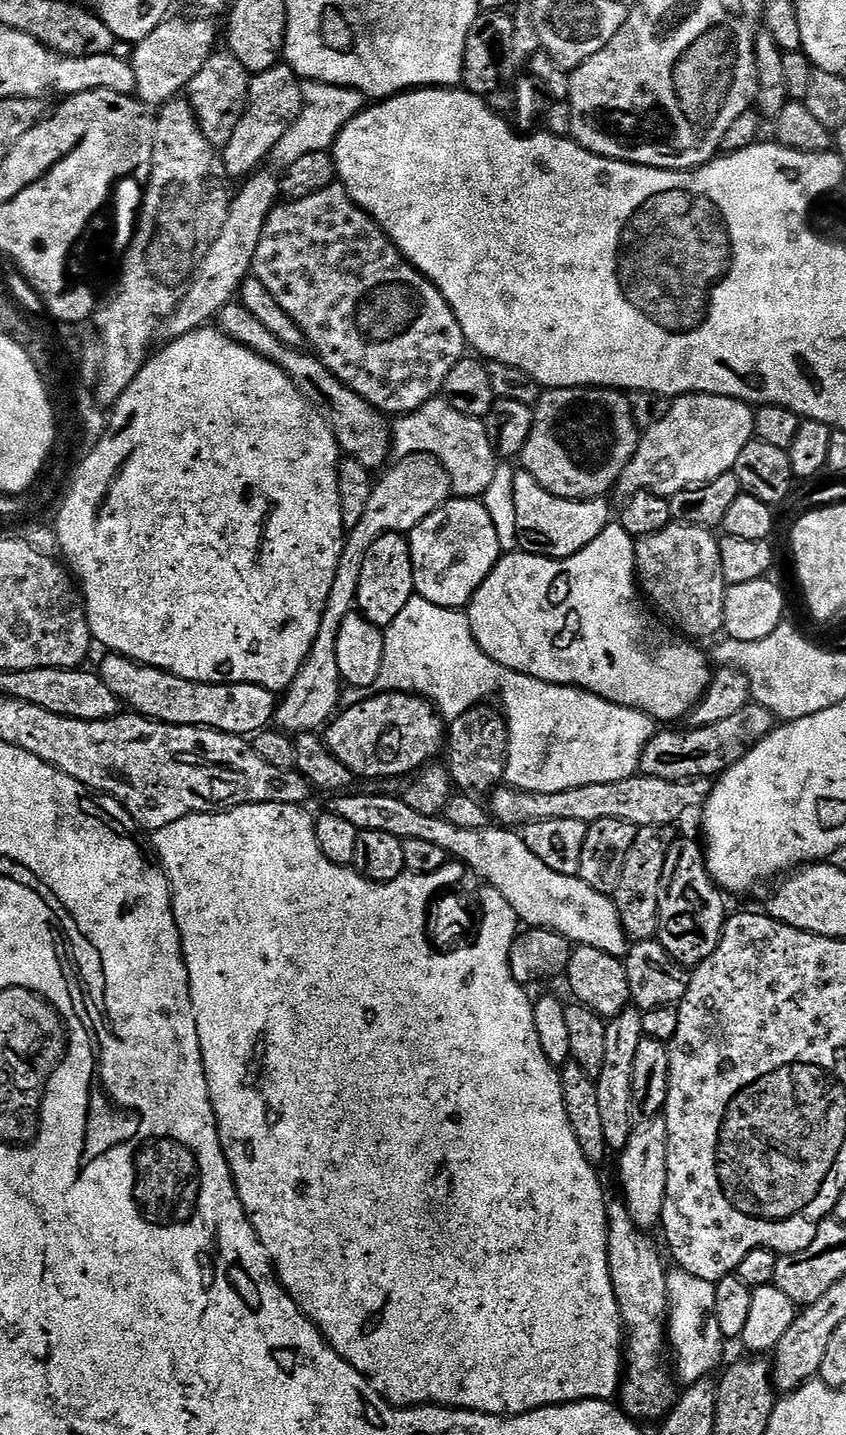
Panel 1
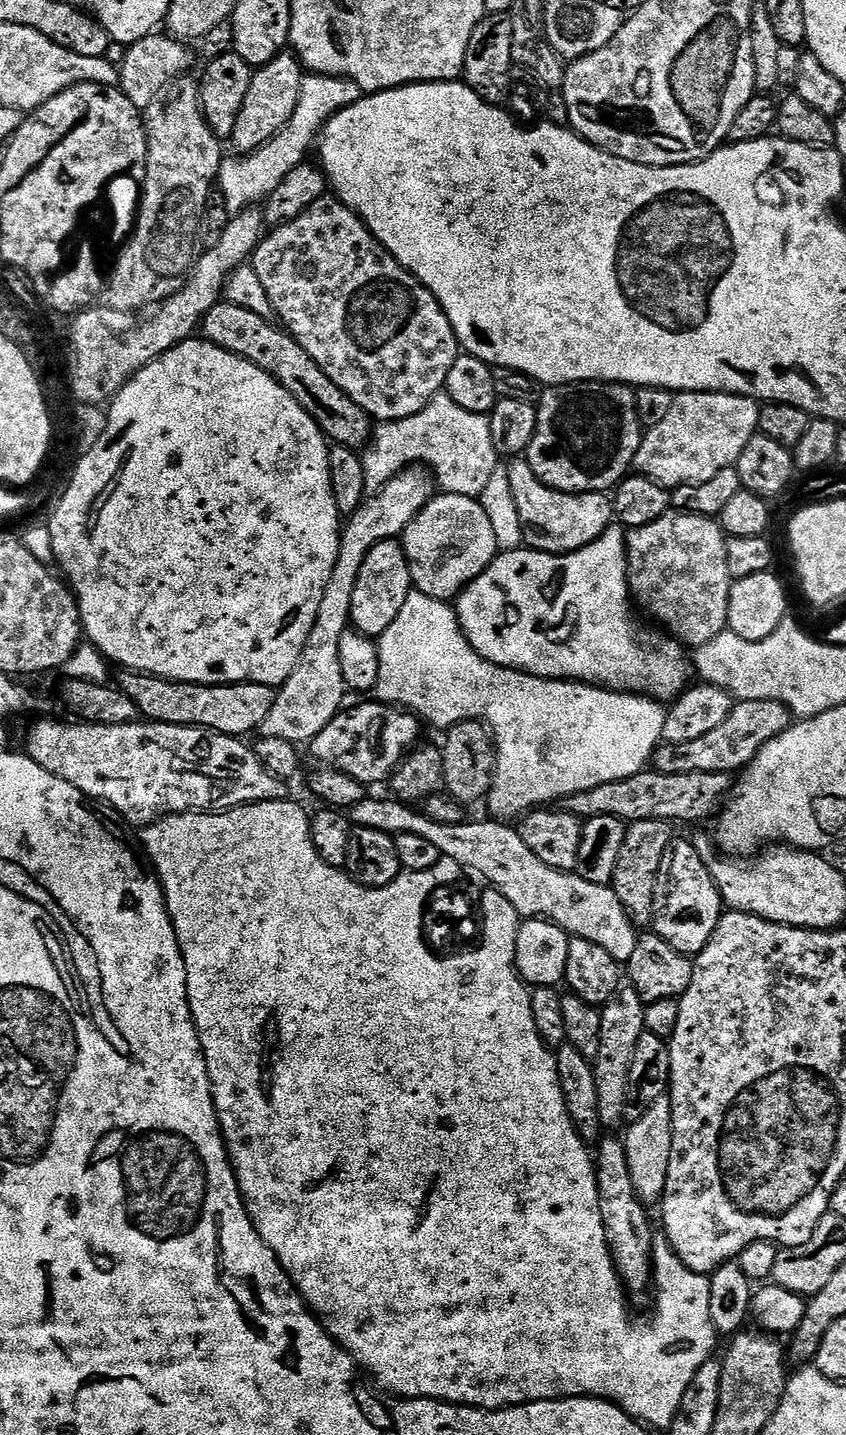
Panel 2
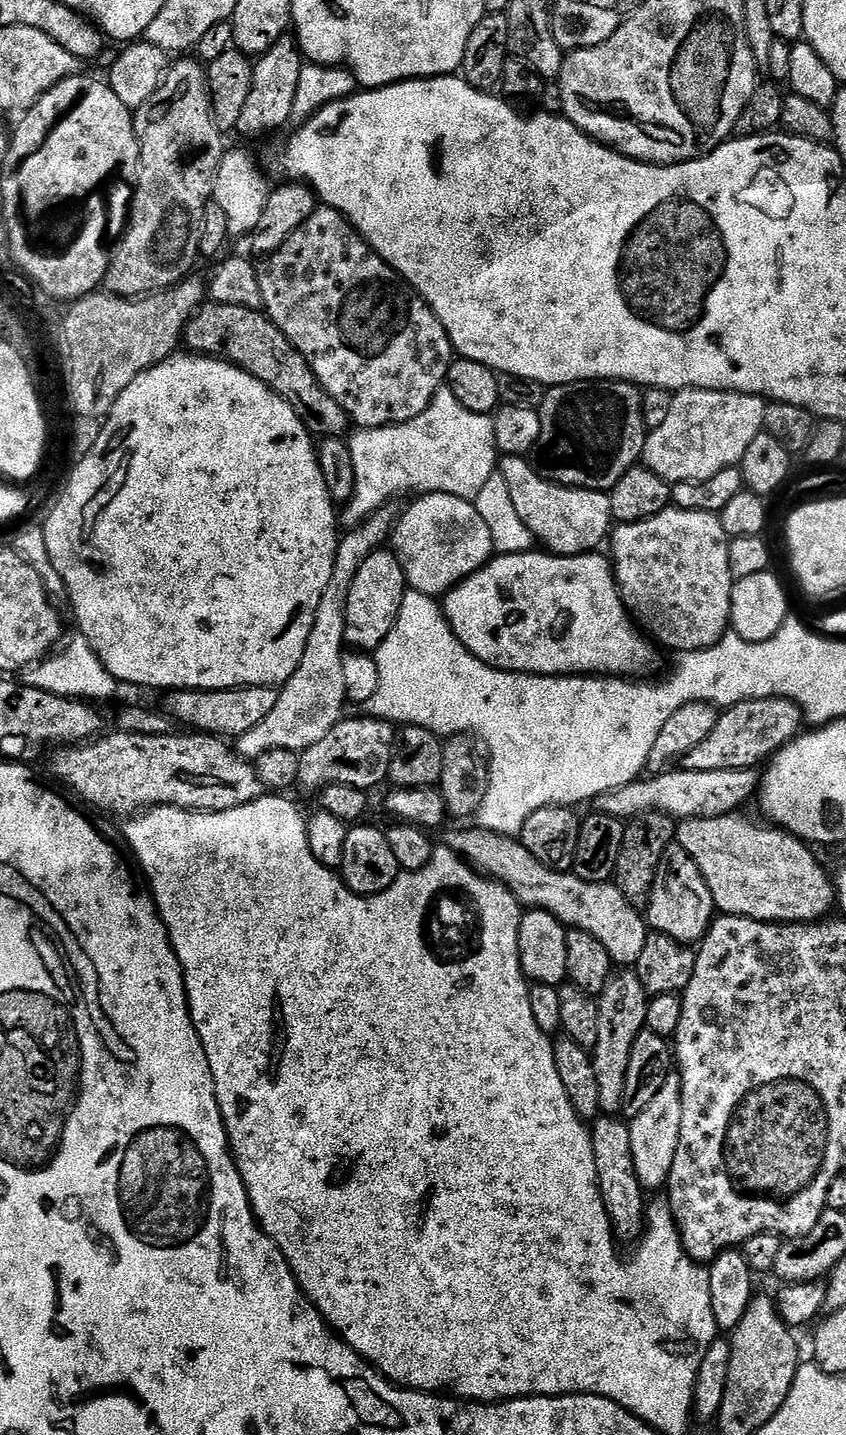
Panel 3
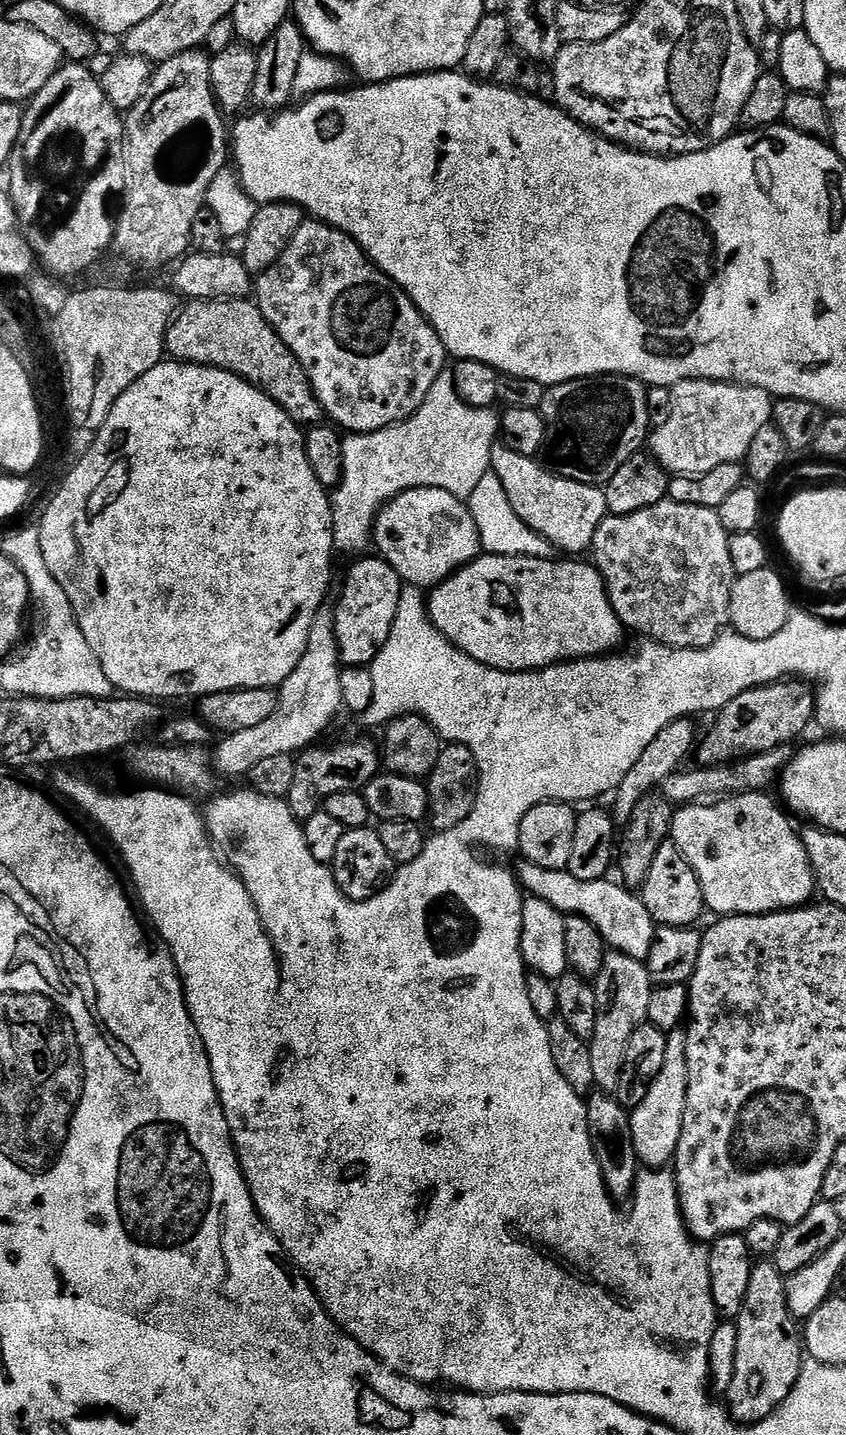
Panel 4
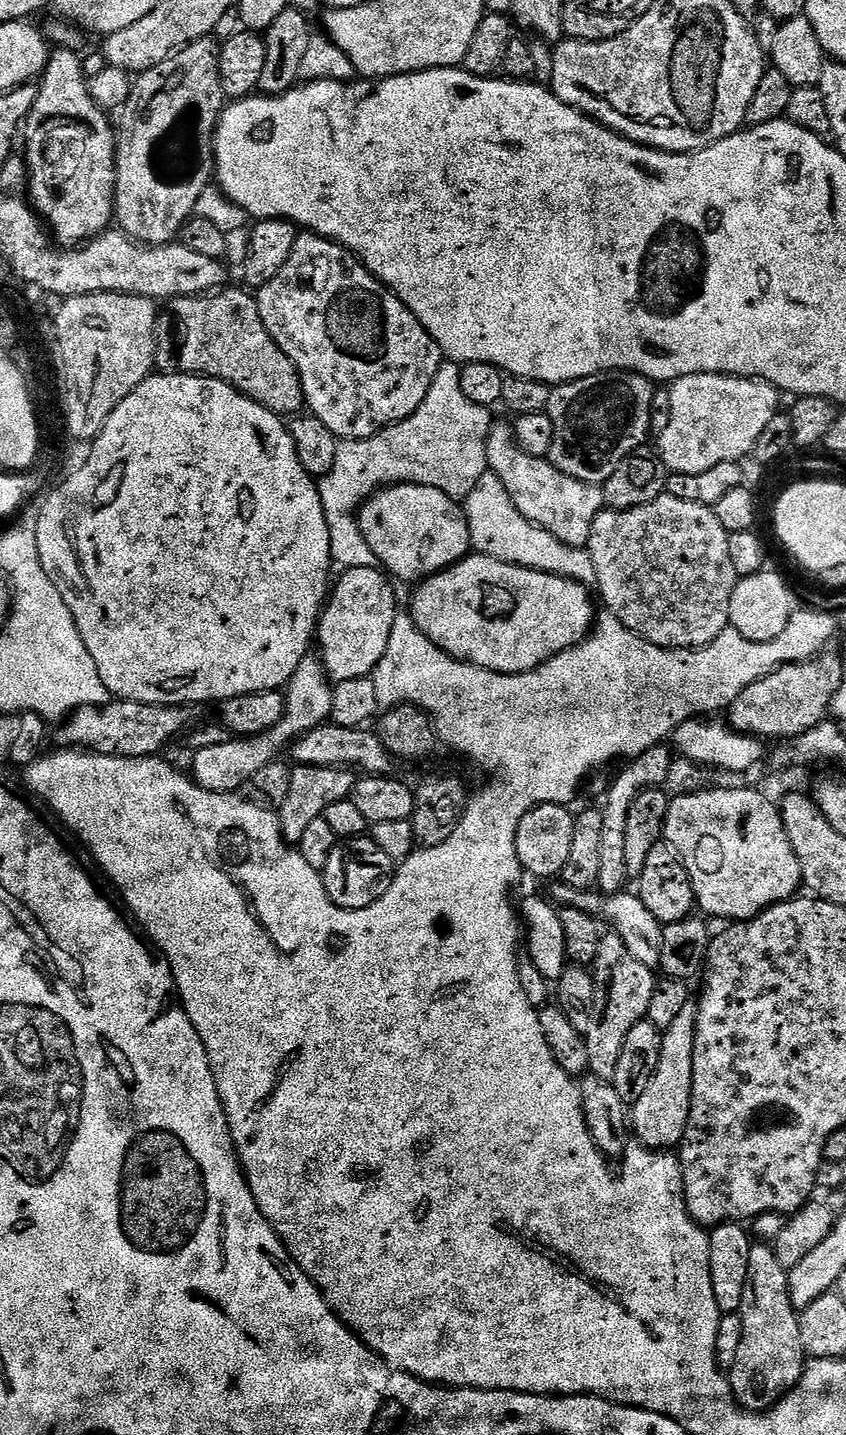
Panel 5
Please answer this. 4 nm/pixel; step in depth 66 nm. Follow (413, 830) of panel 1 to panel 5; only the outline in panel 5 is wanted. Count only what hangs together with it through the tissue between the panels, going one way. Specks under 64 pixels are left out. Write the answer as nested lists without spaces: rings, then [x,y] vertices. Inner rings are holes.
[[[563,882],[557,884],[557,888],[550,893],[551,899],[557,905],[577,908],[599,918],[605,925],[610,926],[611,931],[618,933],[624,939],[630,954],[634,954],[634,958],[638,958],[638,962],[642,962],[650,969],[655,969],[659,965],[662,950],[662,925],[658,922],[658,918],[654,918],[654,914],[650,914],[650,910],[646,910],[646,906],[642,906],[639,895],[633,894],[631,891],[628,893],[628,890],[601,894],[596,890],[572,888]]]

